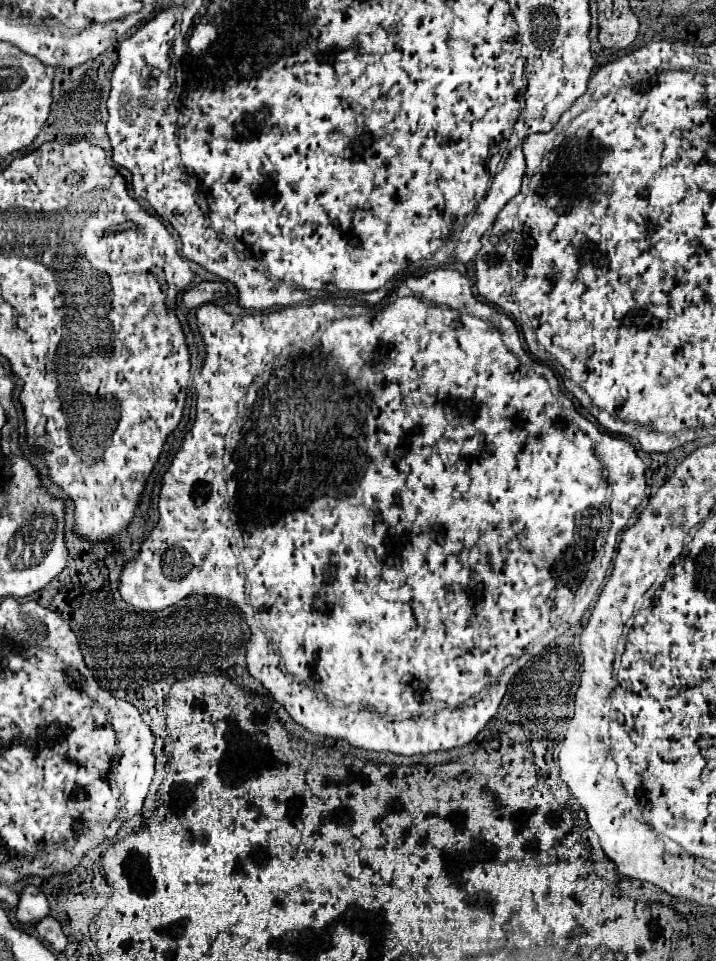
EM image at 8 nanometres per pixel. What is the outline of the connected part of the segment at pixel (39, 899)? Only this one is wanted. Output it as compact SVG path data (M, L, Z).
M27 885L19 895L17 919L21 923L35 923L47 915L49 915L49 903L47 903L43 891L37 889L35 885Z

